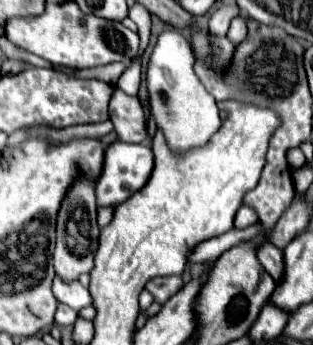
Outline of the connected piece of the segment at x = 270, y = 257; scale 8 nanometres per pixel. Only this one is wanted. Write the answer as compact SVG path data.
M262 242L258 248L256 248L256 258L258 262L270 272L270 276L278 282L282 278L282 272L284 272L284 258L282 258L282 250L270 246L268 242Z

